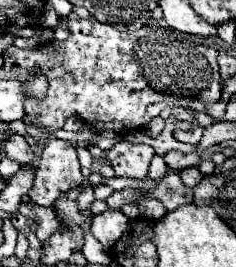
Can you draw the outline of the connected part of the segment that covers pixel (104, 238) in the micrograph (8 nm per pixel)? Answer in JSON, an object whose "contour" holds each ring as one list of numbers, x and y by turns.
{"contour":[[105,210,93,216,91,232,105,248,111,248,121,238,127,224,129,224,129,218,121,210]]}

